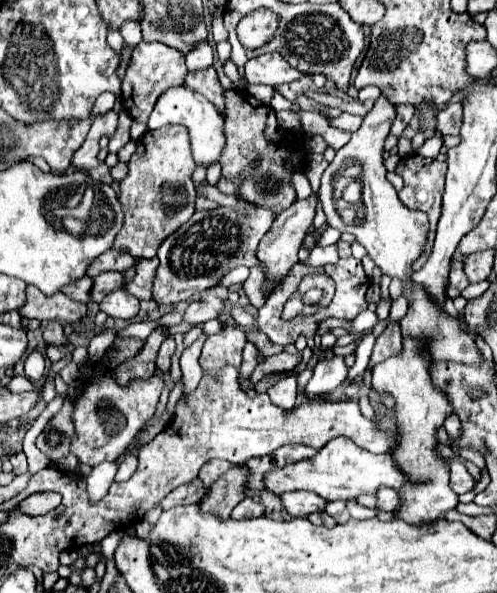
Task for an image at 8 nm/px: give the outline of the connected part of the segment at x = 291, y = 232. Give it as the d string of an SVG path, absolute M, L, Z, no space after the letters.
M311 195L303 201L295 201L295 205L287 207L275 219L275 225L267 231L267 237L259 243L259 259L271 269L271 273L279 273L279 281L283 281L285 273L295 265L301 243L307 235L315 219L317 195Z

